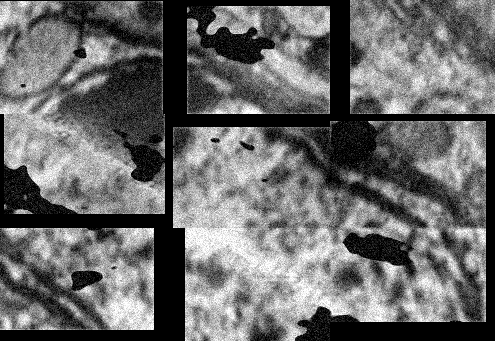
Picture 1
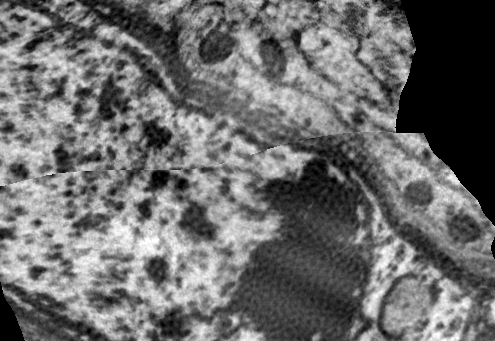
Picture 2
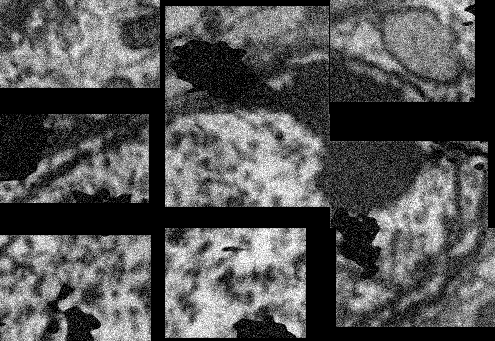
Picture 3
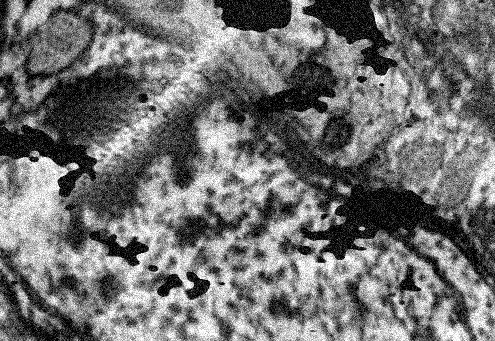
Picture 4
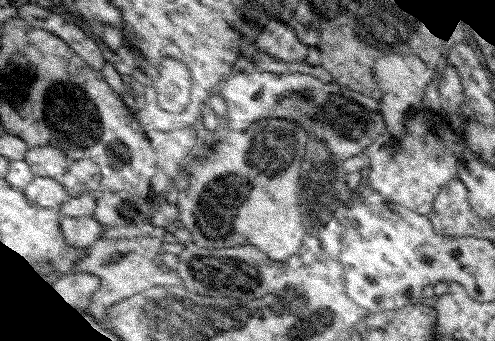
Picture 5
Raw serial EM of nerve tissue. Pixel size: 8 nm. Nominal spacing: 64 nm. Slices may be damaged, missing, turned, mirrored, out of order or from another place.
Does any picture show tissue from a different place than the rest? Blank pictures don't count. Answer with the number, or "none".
5

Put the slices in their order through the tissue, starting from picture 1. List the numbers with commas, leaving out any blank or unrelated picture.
1, 3, 4, 2

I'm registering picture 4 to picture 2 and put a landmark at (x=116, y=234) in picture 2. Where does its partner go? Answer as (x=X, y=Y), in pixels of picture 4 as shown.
(x=205, y=304)

